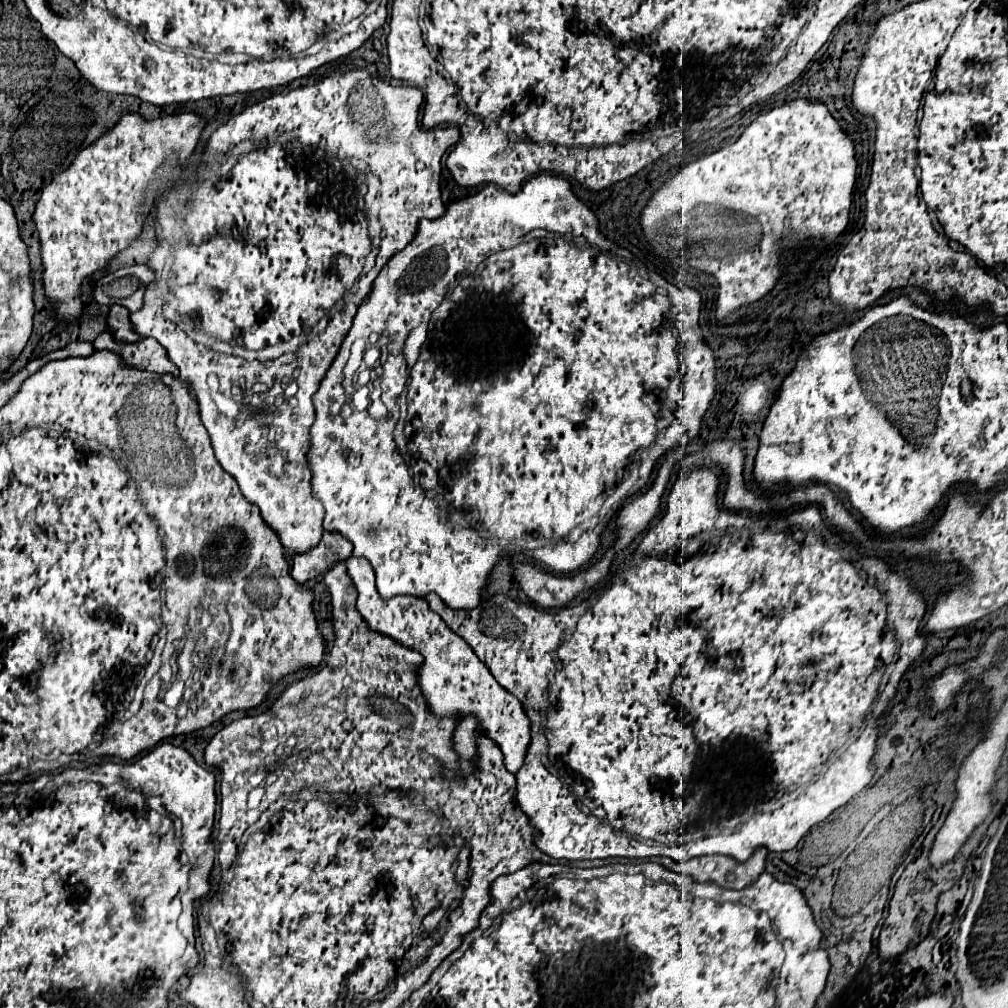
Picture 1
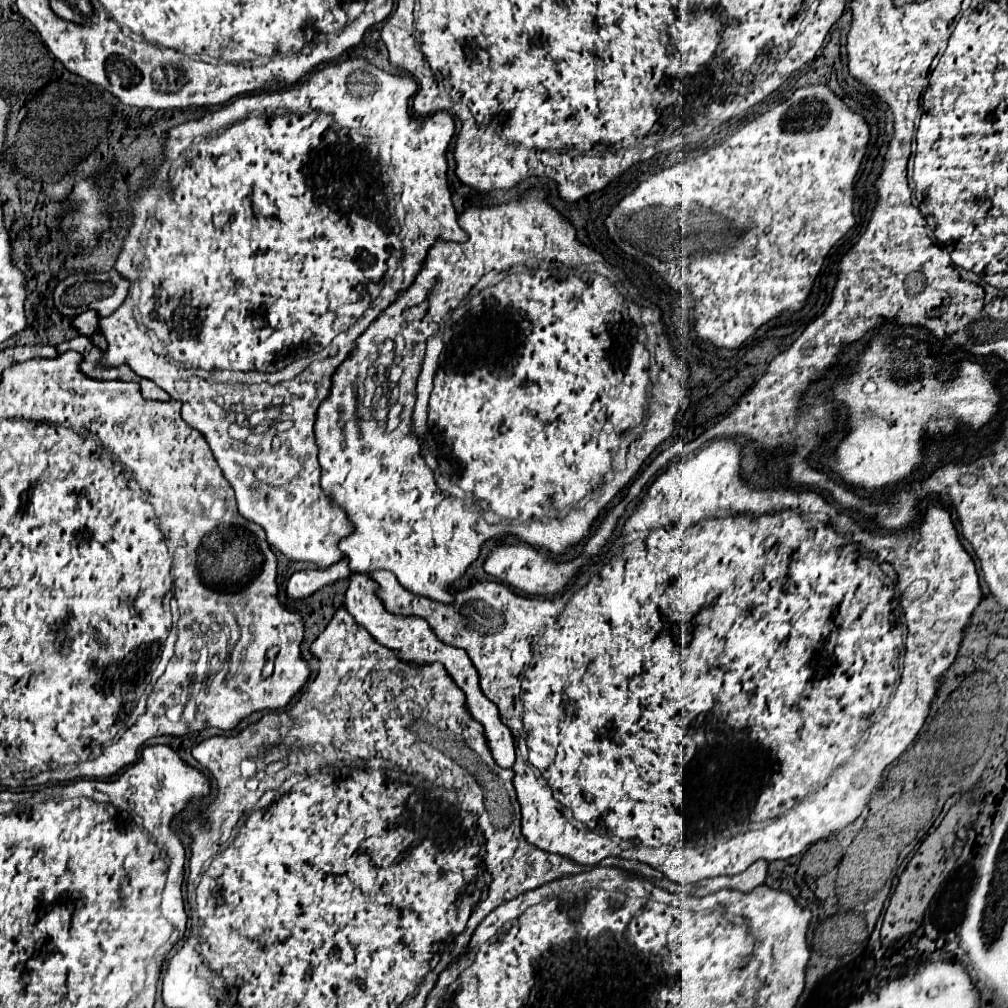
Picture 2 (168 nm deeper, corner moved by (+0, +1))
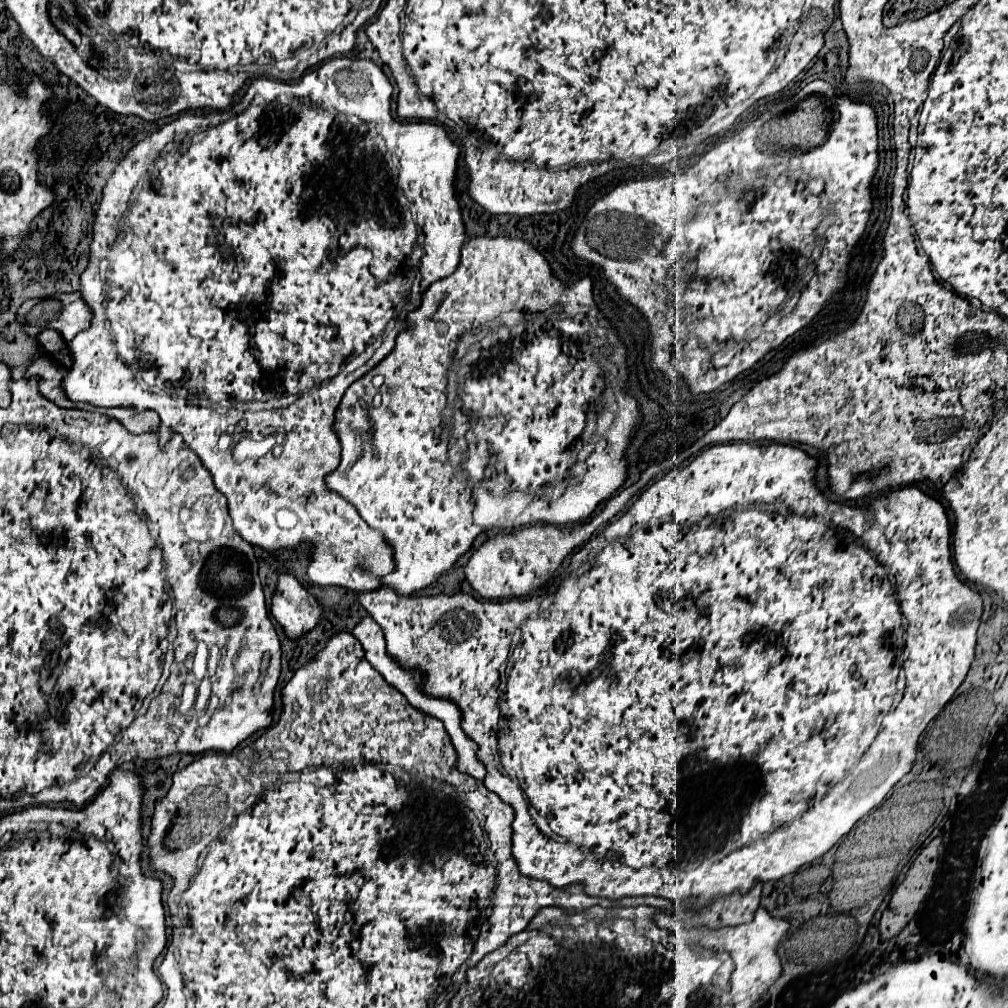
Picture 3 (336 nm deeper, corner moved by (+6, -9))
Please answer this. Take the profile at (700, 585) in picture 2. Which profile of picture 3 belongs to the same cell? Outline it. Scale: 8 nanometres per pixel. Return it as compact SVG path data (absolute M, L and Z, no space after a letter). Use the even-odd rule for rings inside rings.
M732 442L732 444L714 444L714 446L706 448L706 450L702 450L688 466L674 467L666 476L662 476L662 478L656 480L652 486L648 486L648 488L636 498L636 502L628 508L628 512L624 512L624 514L622 514L616 522L612 522L604 532L600 532L598 536L594 536L594 546L592 546L592 548L590 548L590 540L588 540L588 542L582 546L582 550L572 556L572 562L570 562L570 566L568 566L568 570L566 570L568 574L564 576L560 588L554 592L552 604L550 604L544 612L540 612L538 618L530 618L532 612L536 610L536 602L534 602L534 600L482 600L482 598L474 598L472 594L462 592L455 594L455 596L438 594L438 596L408 596L408 598L404 598L404 596L398 596L398 594L396 594L392 588L388 588L388 586L380 586L380 588L370 590L370 592L354 592L358 604L360 604L360 606L380 624L380 628L384 630L390 656L396 658L398 662L402 662L402 664L408 666L408 668L418 668L418 670L422 670L422 672L426 674L424 690L426 690L428 694L450 698L452 702L456 702L456 704L462 708L462 728L468 732L470 738L474 738L474 742L478 742L478 746L480 746L478 758L488 766L488 774L486 774L486 778L484 778L484 784L486 784L492 792L496 792L506 804L510 804L510 806L514 808L514 812L516 812L516 818L514 818L514 824L512 824L512 828L514 828L512 854L514 854L514 860L516 860L516 864L518 864L518 868L520 868L520 872L522 872L524 876L532 876L532 878L538 878L538 880L546 880L546 882L550 882L550 884L556 886L556 888L568 886L568 884L572 884L572 882L582 882L582 884L586 884L586 892L588 892L588 894L594 894L594 896L608 896L608 898L620 898L620 896L664 896L664 898L674 900L676 906L682 906L680 896L682 896L682 900L688 898L688 896L696 896L696 898L698 898L696 908L702 908L710 898L718 898L718 896L730 894L730 892L734 892L734 890L748 890L748 888L752 888L752 884L754 884L756 880L760 880L760 882L780 880L780 878L786 876L786 874L794 874L800 866L812 864L816 858L824 856L842 836L846 836L862 816L866 816L866 814L872 812L876 806L880 806L880 802L884 800L884 796L888 794L888 790L910 770L910 766L912 766L912 762L914 762L914 758L916 758L918 738L922 736L922 732L924 732L924 728L928 726L928 722L930 722L932 718L936 718L936 716L940 714L940 710L946 706L946 702L954 696L954 692L958 690L958 686L962 684L962 680L964 680L964 676L966 676L966 672L968 672L968 668L970 668L970 662L972 662L972 656L974 656L974 646L976 646L976 632L978 632L978 624L980 624L980 616L982 616L982 598L980 598L980 594L978 594L974 588L970 588L966 582L962 582L962 580L958 578L958 574L954 572L954 564L952 564L952 558L950 558L950 528L948 528L948 518L946 518L946 512L944 512L944 508L942 508L942 504L940 504L938 500L926 496L924 492L920 492L918 488L912 486L912 488L896 490L896 492L892 492L892 494L888 494L888 496L880 496L880 498L872 498L868 501L865 500L856 506L829 501L817 488L815 482L812 482L812 480L814 480L814 468L816 468L816 460L814 460L812 456L808 456L806 452L802 452L802 450L798 450L798 448L792 448L792 446L788 446L788 444L756 446L756 444L748 444L748 442ZM868 530L872 530L872 540L878 540L878 544L876 544L878 560L888 568L888 572L894 572L894 578L896 578L902 614L904 614L906 620L908 620L908 628L906 628L906 648L904 648L904 630L898 628L898 620L900 620L902 614L900 614L900 608L898 608L898 596L896 596L896 592L894 592L894 586L892 586L892 582L890 582L890 578L888 578L888 574L886 574L886 568L882 568L882 564L878 564L878 560L874 560L874 552L870 552L870 550L862 544L862 540L858 540L858 537L865 538ZM518 628L521 628L522 631L522 642L517 645L511 655L508 684L506 684L506 690L504 690L504 686L502 686L502 684L504 684L504 680L502 680L504 676L502 676L502 674L504 674L504 670L506 670L506 666L508 666L512 636L514 636L514 632L516 632ZM900 654L902 654L902 658L904 658L902 670L904 670L904 674L906 674L906 690L904 690L904 694L902 694L898 706L896 706L894 710L888 710L888 708L892 706L892 700L894 700L894 694L896 694L896 678L898 678L898 670L900 670L900 666L896 668L896 664L902 662L902 660L900 660ZM502 692L504 692L502 716L506 718L506 722L502 722L502 724L504 724L504 726L502 726L504 730L502 730L502 738L498 740L498 730L496 730L496 728L498 728L498 722L500 722L500 706L498 706L498 700L500 700ZM746 758L748 758L748 762L754 762L754 766L748 766L748 768L756 768L756 772L744 776L744 770L742 770L742 768L744 768L744 764L746 764ZM736 764L738 764L738 772L740 772L740 774L736 772L734 778L730 778L732 774L728 774L728 772L730 772L730 768L736 770ZM508 776L510 776L510 778L516 778L516 780L522 784L522 788L524 788L524 792L526 792L530 804L532 804L542 816L548 818L550 828L552 828L558 836L562 836L564 840L568 840L568 842L572 842L572 844L564 844L564 842L552 840L552 838L548 838L548 836L544 836L544 834L540 832L540 828L534 824L534 820L532 820L532 816L530 816L530 812L528 812L528 810L530 810L530 804L528 804L528 800L524 800L522 788L518 786L518 782L510 780ZM678 864L691 864L691 866L687 870L678 870Z

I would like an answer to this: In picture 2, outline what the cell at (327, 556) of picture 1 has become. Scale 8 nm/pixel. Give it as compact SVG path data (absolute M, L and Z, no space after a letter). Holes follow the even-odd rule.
M348 558L340 560L338 564L330 566L328 570L301 570L294 572L288 578L286 584L286 594L292 600L304 600L312 596L316 590L320 590L326 584L332 584L340 578L348 578L350 568L348 568Z

